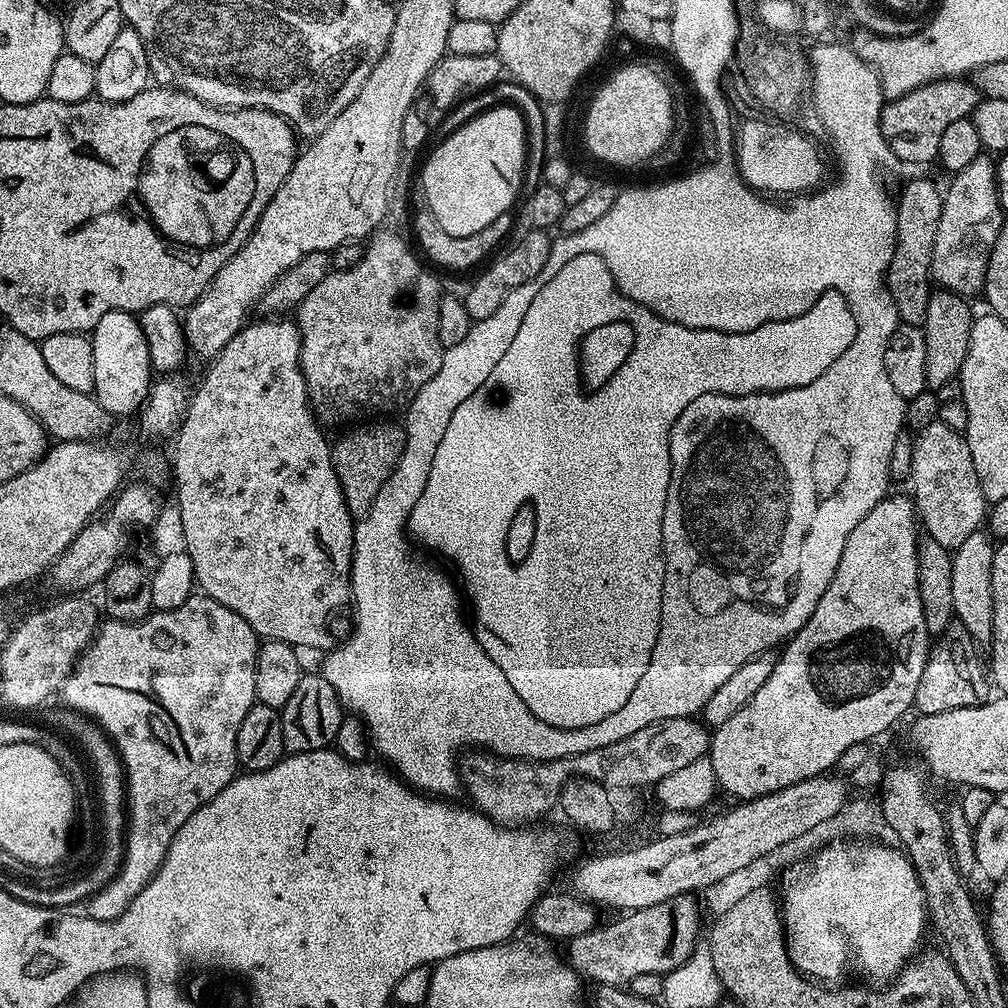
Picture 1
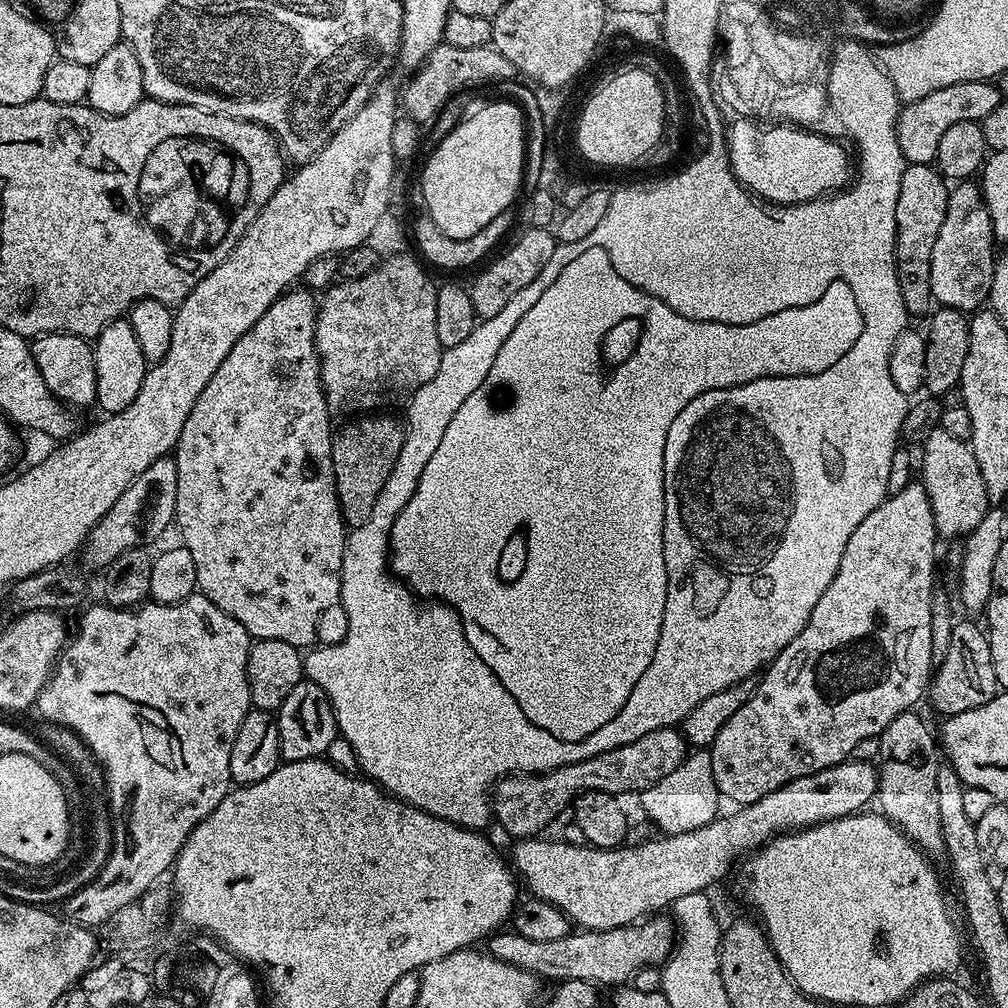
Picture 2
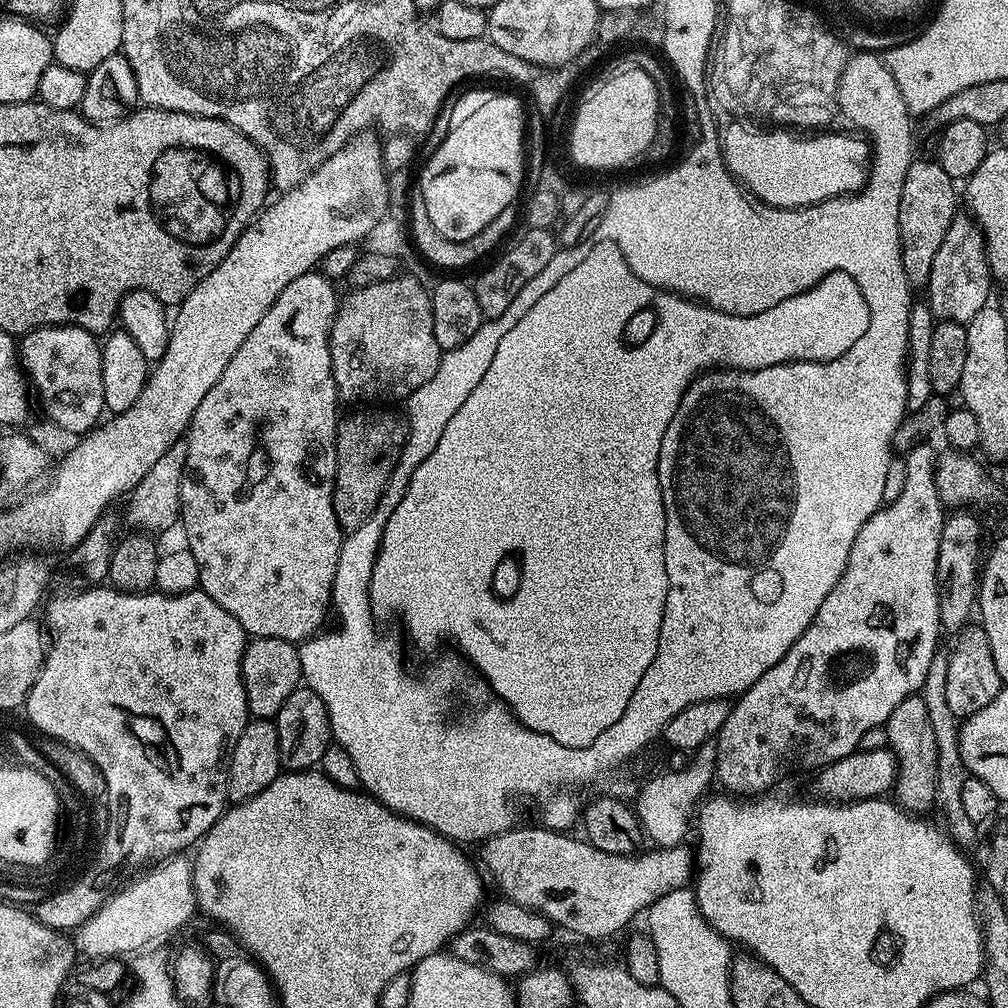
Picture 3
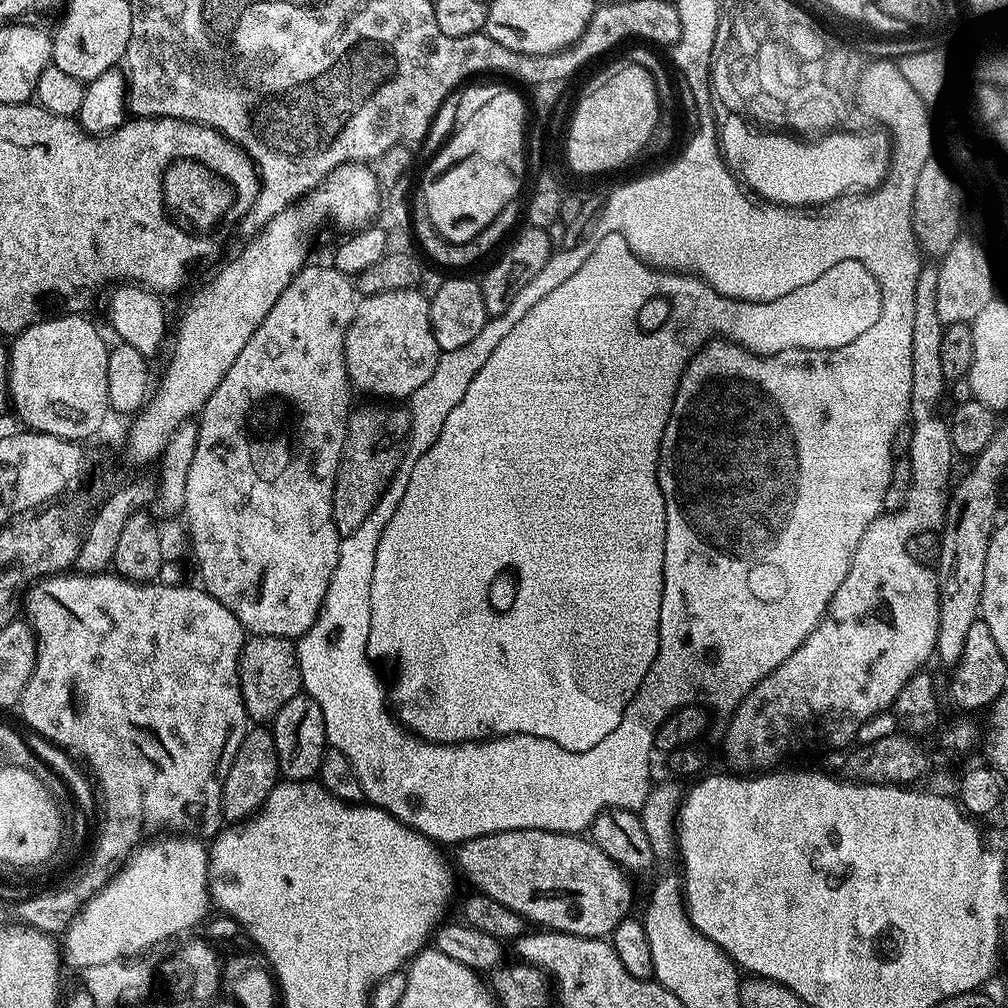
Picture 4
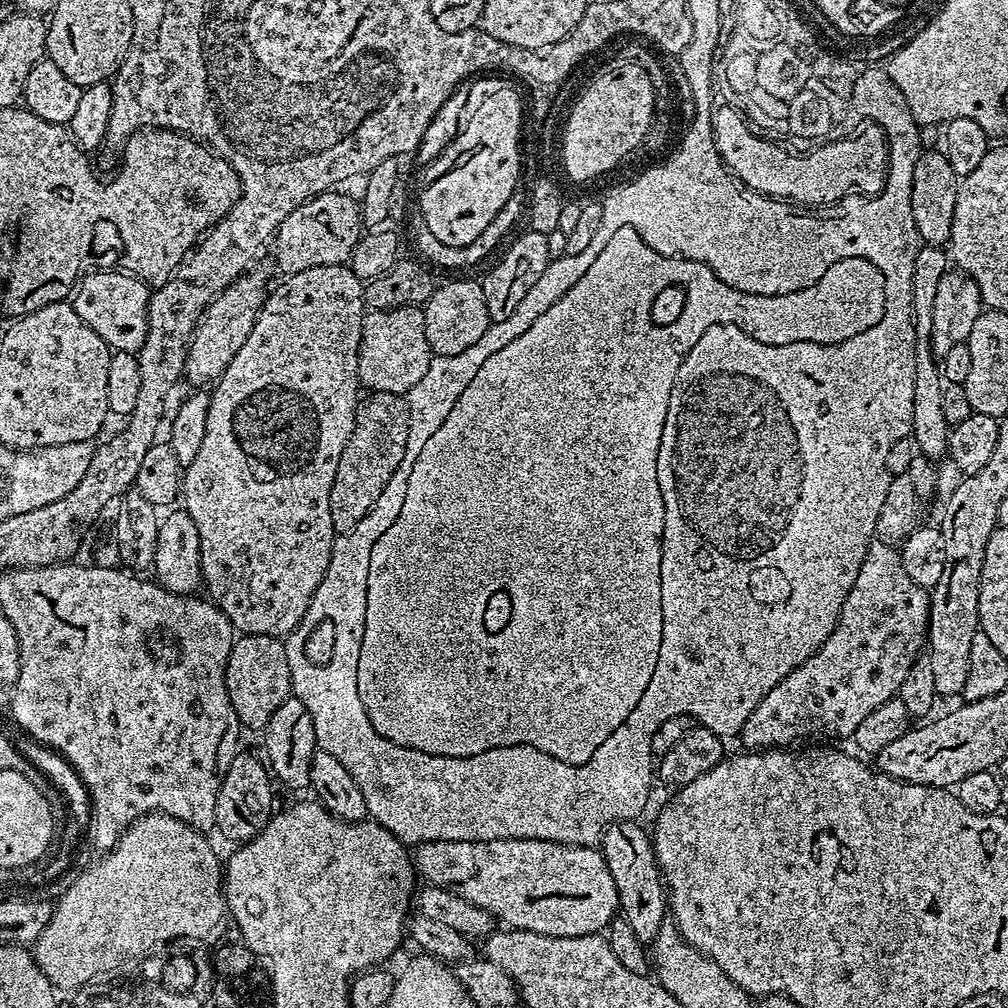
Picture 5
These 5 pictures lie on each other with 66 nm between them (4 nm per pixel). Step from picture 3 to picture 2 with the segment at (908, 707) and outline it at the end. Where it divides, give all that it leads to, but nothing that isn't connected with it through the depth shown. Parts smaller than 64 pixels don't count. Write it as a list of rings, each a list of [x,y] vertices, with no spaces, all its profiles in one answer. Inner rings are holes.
[[[909,710],[898,714],[890,726],[879,735],[880,750],[878,755],[878,775],[880,785],[876,788],[876,800],[879,811],[895,824],[925,856],[938,858],[944,856],[942,838],[942,817],[938,811],[938,770],[942,763],[942,752],[938,747],[937,737],[928,729],[928,724],[919,716],[919,711]]]

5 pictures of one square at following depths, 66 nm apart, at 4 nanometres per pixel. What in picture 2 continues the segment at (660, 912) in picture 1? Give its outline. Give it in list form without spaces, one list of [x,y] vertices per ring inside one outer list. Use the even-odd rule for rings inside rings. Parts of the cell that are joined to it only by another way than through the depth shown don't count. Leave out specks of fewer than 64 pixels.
[[[654,916],[604,931],[576,930],[549,942],[534,942],[504,930],[488,938],[486,950],[500,961],[532,972],[541,979],[548,978],[550,982],[584,980],[598,986],[620,986],[627,983],[637,969],[661,965],[670,957],[676,943],[676,924],[671,917],[662,917]]]

